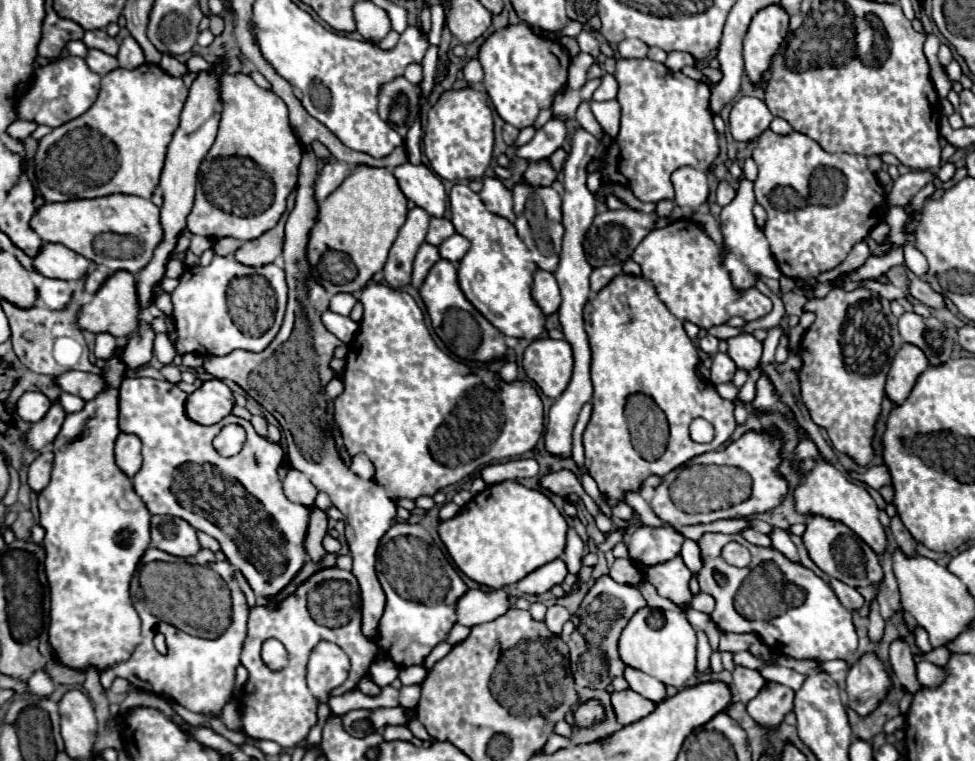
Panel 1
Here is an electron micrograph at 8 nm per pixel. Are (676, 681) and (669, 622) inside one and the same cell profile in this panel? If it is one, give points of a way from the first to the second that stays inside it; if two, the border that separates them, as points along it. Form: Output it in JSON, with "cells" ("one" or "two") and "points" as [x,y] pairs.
{"cells":"one","points":[[670,652]]}

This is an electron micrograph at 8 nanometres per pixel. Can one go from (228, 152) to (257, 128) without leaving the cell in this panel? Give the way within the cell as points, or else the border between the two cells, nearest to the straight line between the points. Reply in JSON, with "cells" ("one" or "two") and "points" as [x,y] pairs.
{"cells":"one","points":[[237,135]]}

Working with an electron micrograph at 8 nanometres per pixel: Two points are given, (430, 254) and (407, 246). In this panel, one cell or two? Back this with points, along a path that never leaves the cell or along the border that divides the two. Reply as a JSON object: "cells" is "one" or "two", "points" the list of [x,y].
{"cells":"two","points":[[410,283],[412,277],[413,263],[417,251],[419,250],[419,247],[422,247],[422,244],[425,242]]}

